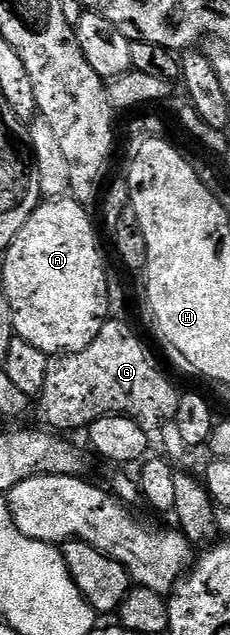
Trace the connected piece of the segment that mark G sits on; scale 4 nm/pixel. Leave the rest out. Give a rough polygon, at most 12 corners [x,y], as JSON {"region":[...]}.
{"region":[[125,321],[50,358],[36,396],[43,427],[106,414],[147,432],[179,391]]}

